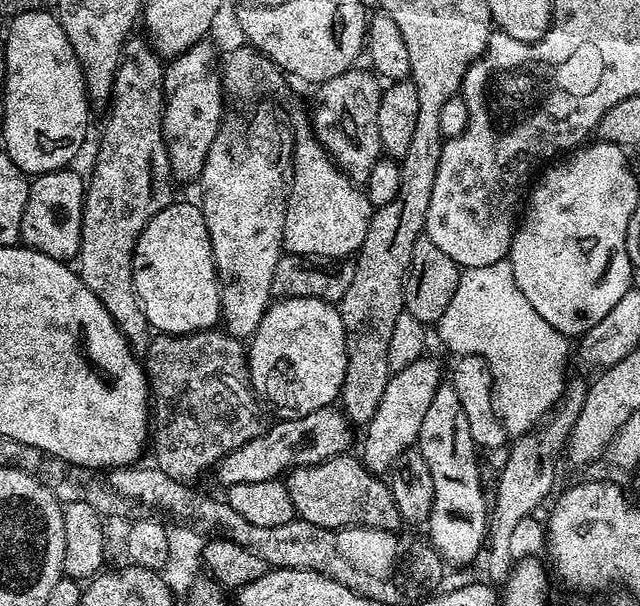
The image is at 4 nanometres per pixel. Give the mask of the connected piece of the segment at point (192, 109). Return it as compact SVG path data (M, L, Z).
M210 39L198 40L193 47L174 57L163 70L163 137L176 181L198 181L203 174L209 150L225 119L225 93L216 67L215 48Z

